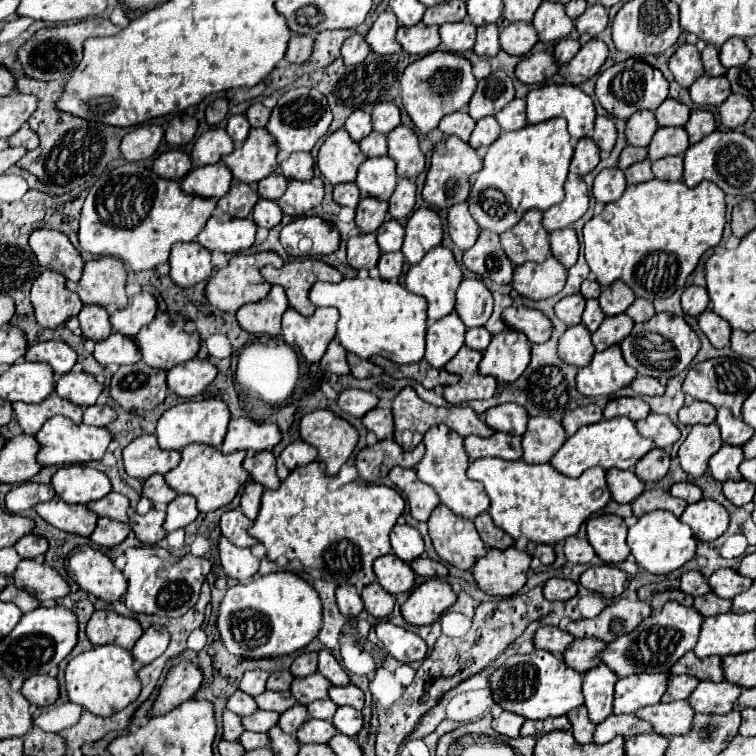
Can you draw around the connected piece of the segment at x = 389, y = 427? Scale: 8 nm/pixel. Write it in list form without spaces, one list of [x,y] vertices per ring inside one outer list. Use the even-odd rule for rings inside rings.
[[[374,407],[372,411],[368,411],[362,417],[362,423],[366,429],[374,431],[378,439],[386,439],[388,435],[392,435],[394,431],[394,423],[392,423],[392,411],[384,409],[384,407]]]

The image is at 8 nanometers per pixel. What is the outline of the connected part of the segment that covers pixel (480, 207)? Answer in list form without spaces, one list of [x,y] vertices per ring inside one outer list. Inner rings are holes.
[[[548,119],[538,125],[526,125],[516,133],[502,133],[490,147],[484,157],[484,167],[470,179],[470,197],[468,207],[470,215],[476,219],[480,229],[504,233],[514,227],[522,215],[530,209],[546,211],[548,207],[560,203],[564,199],[564,181],[568,175],[570,159],[574,153],[574,141],[566,131],[566,119]]]

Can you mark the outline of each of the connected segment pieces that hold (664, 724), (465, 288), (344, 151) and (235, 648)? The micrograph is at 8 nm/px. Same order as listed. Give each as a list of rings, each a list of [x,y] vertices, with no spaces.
[[[672,701],[672,703],[658,703],[644,709],[638,709],[636,715],[648,723],[652,723],[654,731],[660,735],[684,735],[692,729],[694,709],[688,701]]]
[[[464,279],[458,287],[458,315],[466,327],[480,327],[492,315],[492,293],[478,279]]]
[[[338,129],[322,143],[318,151],[318,169],[332,183],[356,181],[358,167],[366,161],[366,155],[360,151],[346,129]]]
[[[278,571],[258,577],[252,583],[230,587],[220,605],[216,625],[232,655],[248,659],[288,655],[304,649],[318,637],[322,627],[322,603],[318,593],[302,577]]]

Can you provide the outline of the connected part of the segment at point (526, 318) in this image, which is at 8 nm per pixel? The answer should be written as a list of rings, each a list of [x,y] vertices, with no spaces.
[[[510,305],[502,311],[502,319],[510,329],[524,333],[530,343],[544,343],[550,339],[552,323],[542,311]]]

